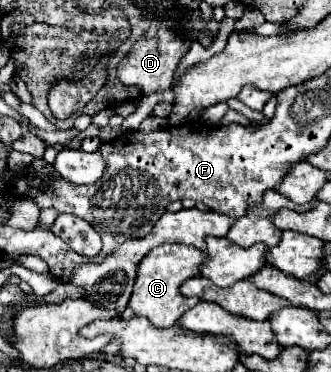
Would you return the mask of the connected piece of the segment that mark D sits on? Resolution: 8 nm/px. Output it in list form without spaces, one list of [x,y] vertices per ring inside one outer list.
[[[170,20],[164,22],[152,22],[148,32],[132,46],[132,50],[122,58],[122,62],[116,68],[118,80],[124,86],[138,86],[144,96],[152,92],[162,92],[172,86],[172,76],[176,72],[176,66],[180,58],[188,52],[190,44],[176,36],[174,24]]]

